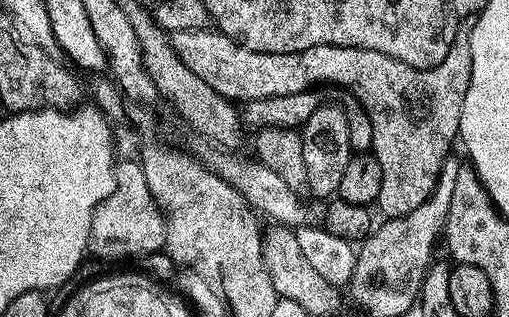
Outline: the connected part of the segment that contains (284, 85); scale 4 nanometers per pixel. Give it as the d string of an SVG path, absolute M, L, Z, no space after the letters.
M216 28L174 30L171 41L178 56L187 66L200 78L207 80L207 84L211 84L215 92L219 92L224 98L230 100L289 96L291 93L322 88L321 86L327 85L328 82L333 86L342 86L343 89L349 90L345 92L355 100L359 100L359 104L371 120L373 137L371 153L383 172L381 191L375 206L376 209L381 209L385 220L405 218L409 211L423 204L423 200L431 189L431 179L441 169L441 163L450 157L449 145L452 144L453 138L455 142L461 128L461 105L471 80L471 48L465 40L454 42L447 54L443 56L443 60L434 66L412 66L374 50L360 50L354 46L332 46L331 44L307 48L303 52L294 54L255 52Z

